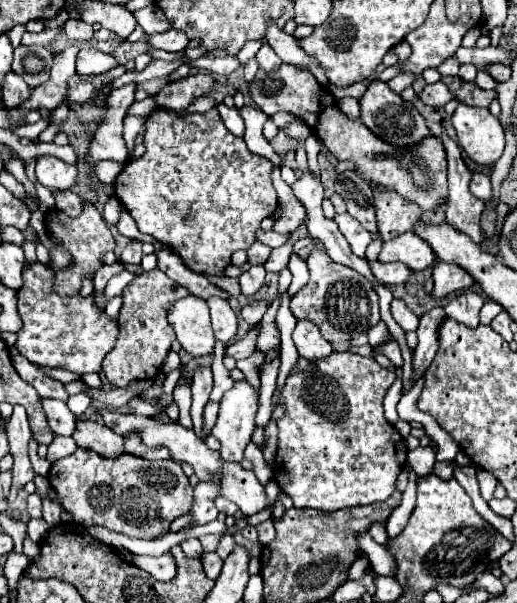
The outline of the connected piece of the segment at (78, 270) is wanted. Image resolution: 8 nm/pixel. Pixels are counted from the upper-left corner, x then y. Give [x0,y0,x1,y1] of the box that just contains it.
[46,203,114,297]

